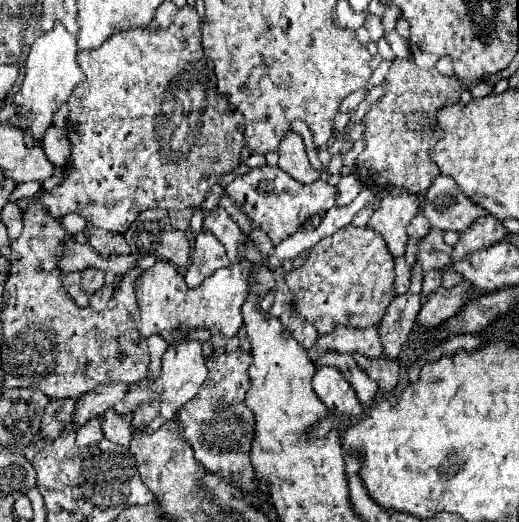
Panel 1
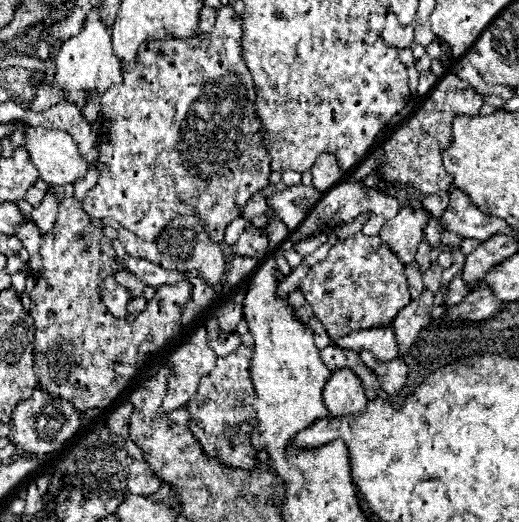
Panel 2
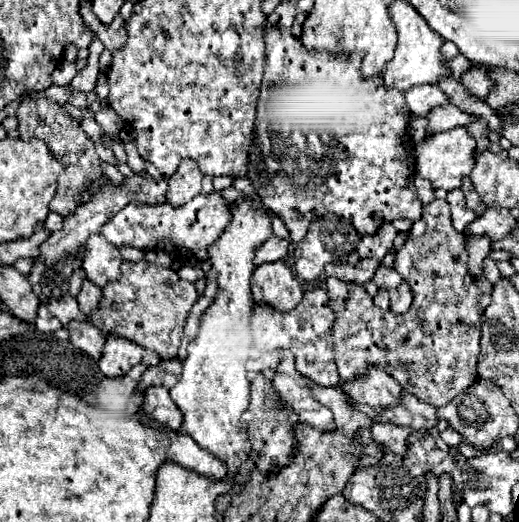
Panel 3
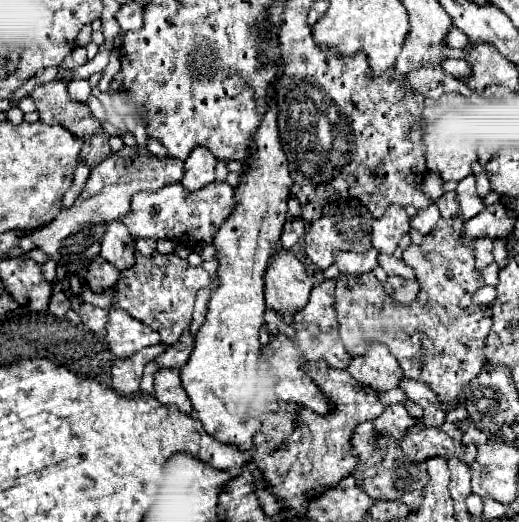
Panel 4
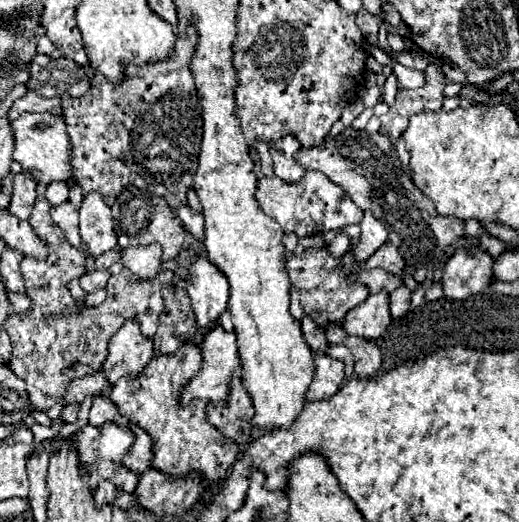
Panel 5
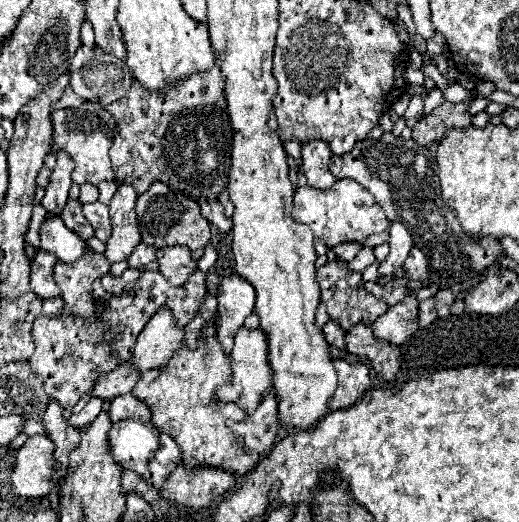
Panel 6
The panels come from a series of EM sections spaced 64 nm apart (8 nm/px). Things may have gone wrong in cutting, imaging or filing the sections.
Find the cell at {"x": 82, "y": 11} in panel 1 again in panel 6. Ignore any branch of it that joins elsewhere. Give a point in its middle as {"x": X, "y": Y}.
{"x": 163, "y": 45}

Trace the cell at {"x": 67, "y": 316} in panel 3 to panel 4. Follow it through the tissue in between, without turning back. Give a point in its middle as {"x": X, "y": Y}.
{"x": 104, "y": 300}

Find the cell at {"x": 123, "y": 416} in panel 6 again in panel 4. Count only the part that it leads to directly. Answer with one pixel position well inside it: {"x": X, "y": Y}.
{"x": 394, "y": 421}

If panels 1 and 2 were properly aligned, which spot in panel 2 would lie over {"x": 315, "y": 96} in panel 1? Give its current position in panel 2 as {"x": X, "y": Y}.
{"x": 356, "y": 119}

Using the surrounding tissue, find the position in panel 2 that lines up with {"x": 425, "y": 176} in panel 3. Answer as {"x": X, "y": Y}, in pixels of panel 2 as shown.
{"x": 84, "y": 171}

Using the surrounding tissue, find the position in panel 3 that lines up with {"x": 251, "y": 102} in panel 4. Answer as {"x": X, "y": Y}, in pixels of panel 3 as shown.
{"x": 236, "y": 115}

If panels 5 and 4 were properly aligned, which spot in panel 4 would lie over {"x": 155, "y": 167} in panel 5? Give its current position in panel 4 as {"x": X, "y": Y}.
{"x": 331, "y": 170}

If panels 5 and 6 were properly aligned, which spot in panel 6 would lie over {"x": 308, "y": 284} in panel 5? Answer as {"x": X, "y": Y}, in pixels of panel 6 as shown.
{"x": 335, "y": 293}

